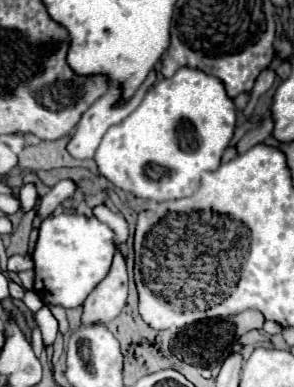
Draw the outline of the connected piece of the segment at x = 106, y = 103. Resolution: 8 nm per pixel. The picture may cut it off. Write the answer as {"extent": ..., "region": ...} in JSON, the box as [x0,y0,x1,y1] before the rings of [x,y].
{"extent":[67,71,155,159],"region":[[[151,71],[151,75],[145,79],[145,83],[137,89],[137,93],[133,95],[133,99],[129,103],[123,103],[121,107],[113,109],[113,103],[117,103],[119,99],[119,87],[109,87],[109,91],[105,95],[101,95],[81,117],[81,121],[75,125],[73,129],[73,137],[67,143],[67,151],[75,157],[75,159],[91,159],[99,147],[101,137],[105,135],[105,131],[115,125],[121,123],[129,113],[133,113],[143,95],[147,93],[147,89],[153,85],[155,81],[155,73]]]}

